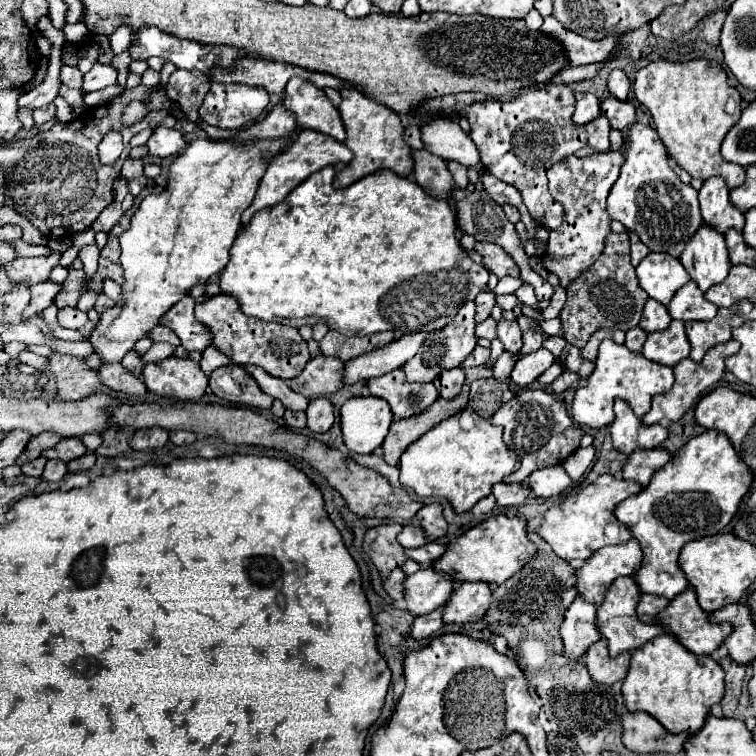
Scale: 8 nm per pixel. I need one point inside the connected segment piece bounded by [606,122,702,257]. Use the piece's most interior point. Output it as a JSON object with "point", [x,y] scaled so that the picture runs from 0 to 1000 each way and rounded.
{"point":[857,262]}

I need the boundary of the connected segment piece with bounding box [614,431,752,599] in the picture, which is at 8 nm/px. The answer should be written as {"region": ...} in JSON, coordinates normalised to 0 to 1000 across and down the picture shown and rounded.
{"region":[[[931,570],[894,597],[886,610],[865,626],[860,642],[852,644],[847,655],[825,660],[812,673],[812,681],[831,697],[852,729],[849,747],[844,758],[839,758],[844,779],[881,792],[902,784],[910,769],[897,750],[899,726],[915,713],[952,705],[974,681],[992,639],[995,626],[984,610],[979,610],[963,578],[952,570]]]}

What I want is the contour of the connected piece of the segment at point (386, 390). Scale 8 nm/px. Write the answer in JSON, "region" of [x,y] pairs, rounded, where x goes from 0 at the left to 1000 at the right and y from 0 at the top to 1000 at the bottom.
{"region":[[[532,488],[487,501],[487,515],[495,525],[513,530],[521,554],[553,549],[579,528],[574,507],[540,507]]]}

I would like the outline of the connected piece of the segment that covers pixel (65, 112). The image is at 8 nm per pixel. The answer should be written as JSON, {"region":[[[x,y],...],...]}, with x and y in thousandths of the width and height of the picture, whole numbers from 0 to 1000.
{"region":[[[77,128],[71,136],[77,139],[77,152],[74,152],[74,155],[79,157],[79,163],[93,163],[93,160],[98,157],[93,139],[90,139],[90,136],[87,136],[82,128]]]}

